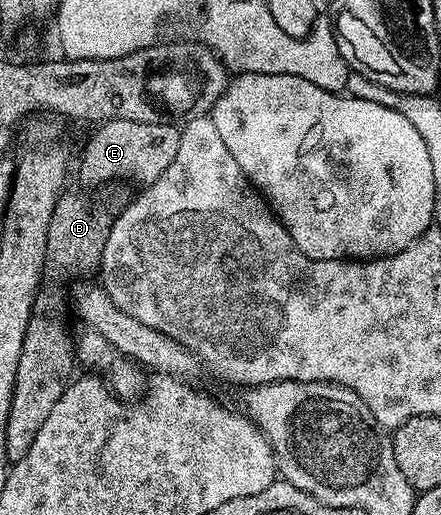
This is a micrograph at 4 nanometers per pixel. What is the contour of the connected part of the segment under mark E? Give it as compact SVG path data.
M112 118L108 122L99 123L96 130L88 138L88 143L84 146L84 155L80 158L80 174L88 182L108 182L111 178L132 177L139 184L147 184L158 180L166 168L170 168L170 163L174 160L174 155L178 152L180 143L181 127L171 121L162 122L139 122L138 120L118 120Z

